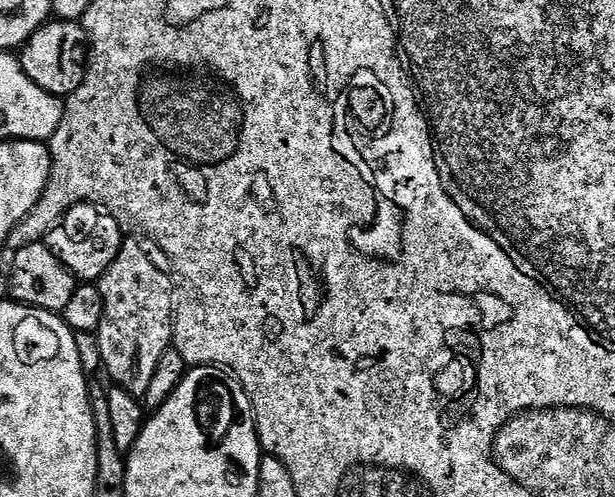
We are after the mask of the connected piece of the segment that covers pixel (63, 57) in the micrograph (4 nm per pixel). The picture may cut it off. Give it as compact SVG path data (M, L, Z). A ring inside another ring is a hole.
M51 19L34 32L33 37L20 50L22 70L44 91L54 97L68 98L84 83L90 47L88 34L77 21Z

